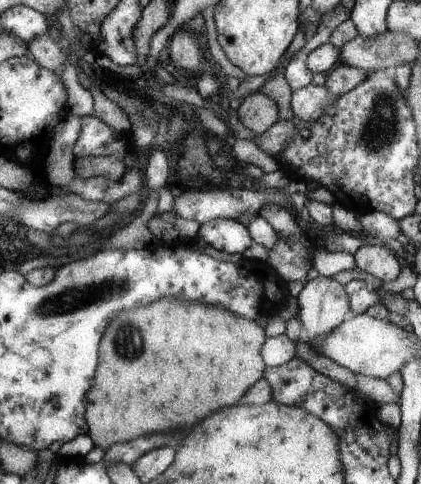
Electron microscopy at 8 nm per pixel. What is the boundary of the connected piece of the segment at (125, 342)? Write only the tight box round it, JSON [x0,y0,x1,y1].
[85,297,266,450]

